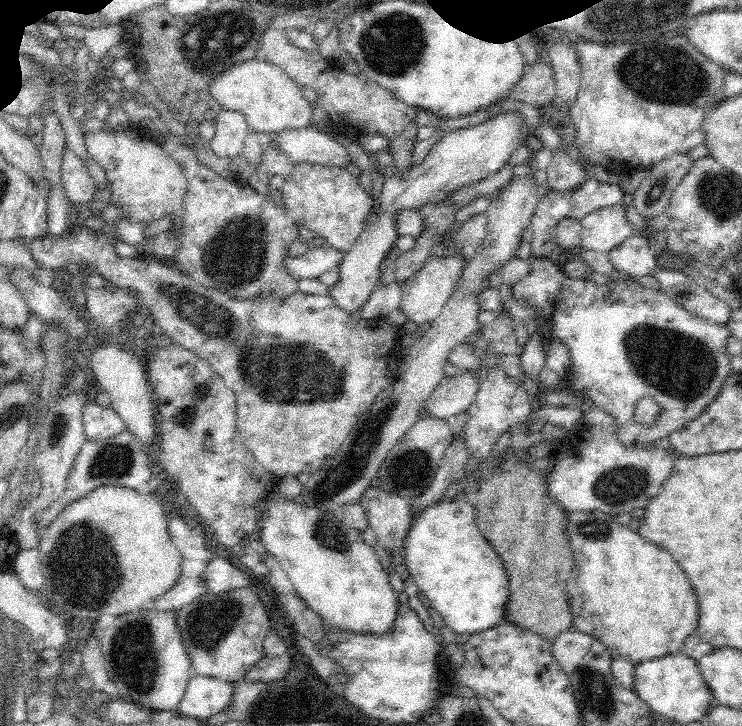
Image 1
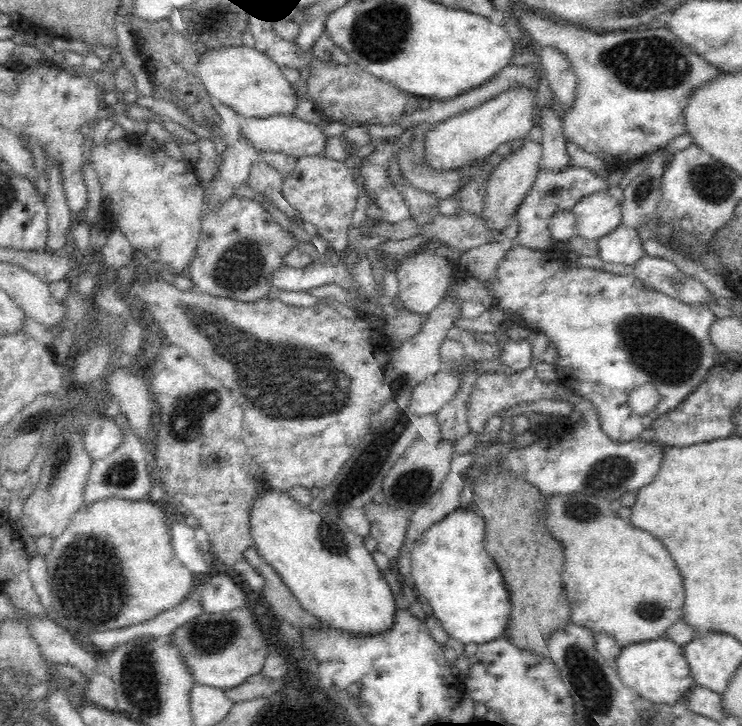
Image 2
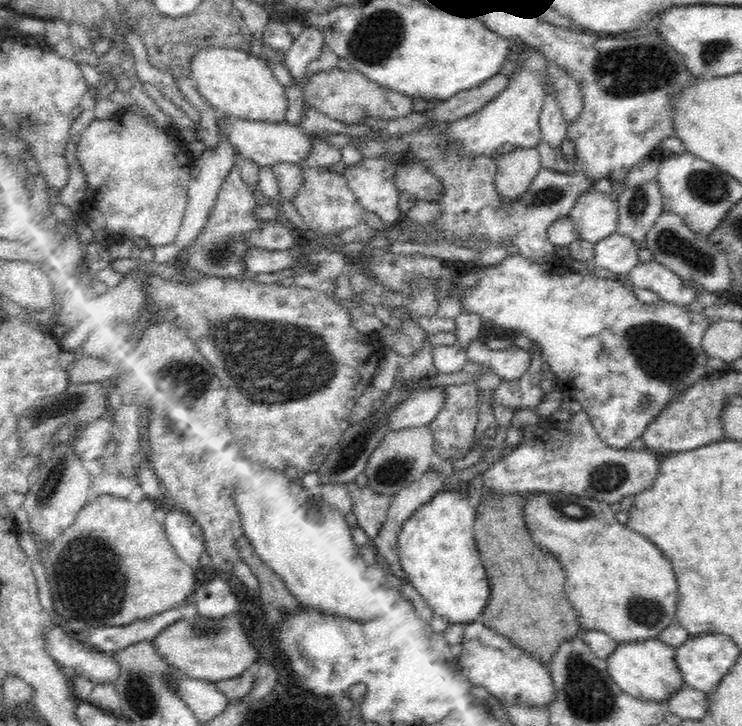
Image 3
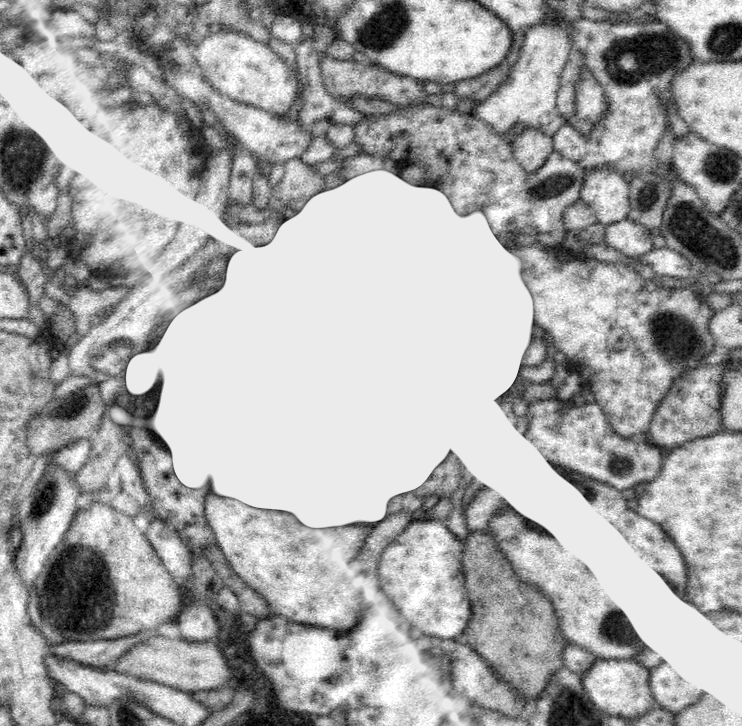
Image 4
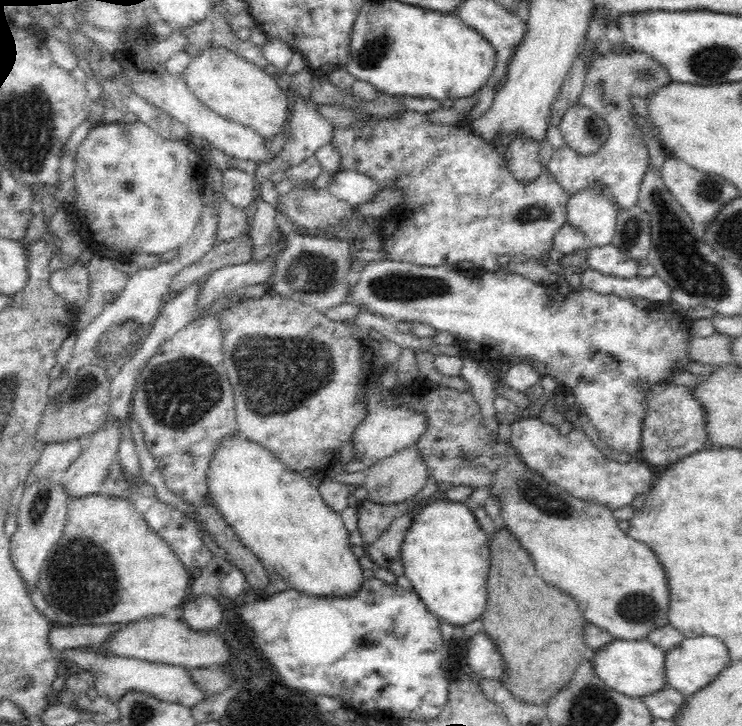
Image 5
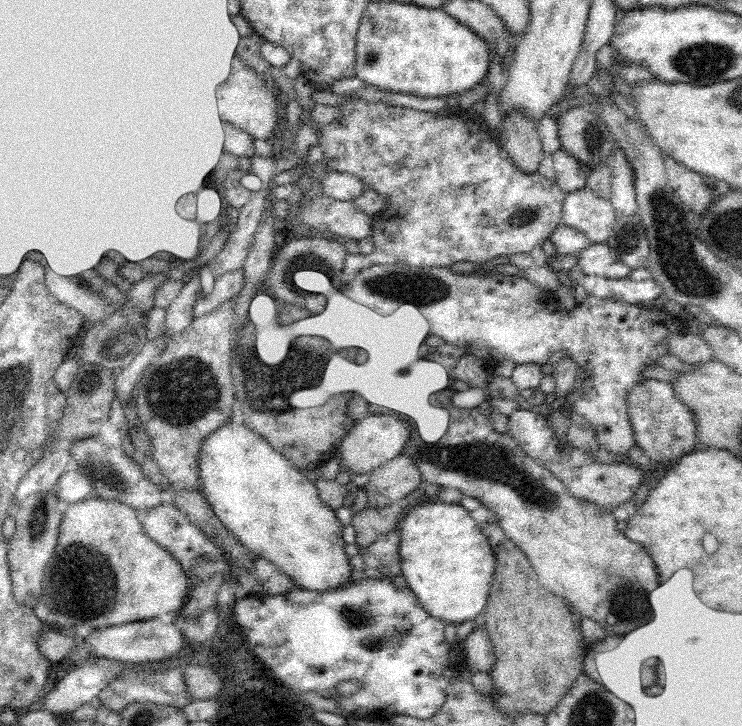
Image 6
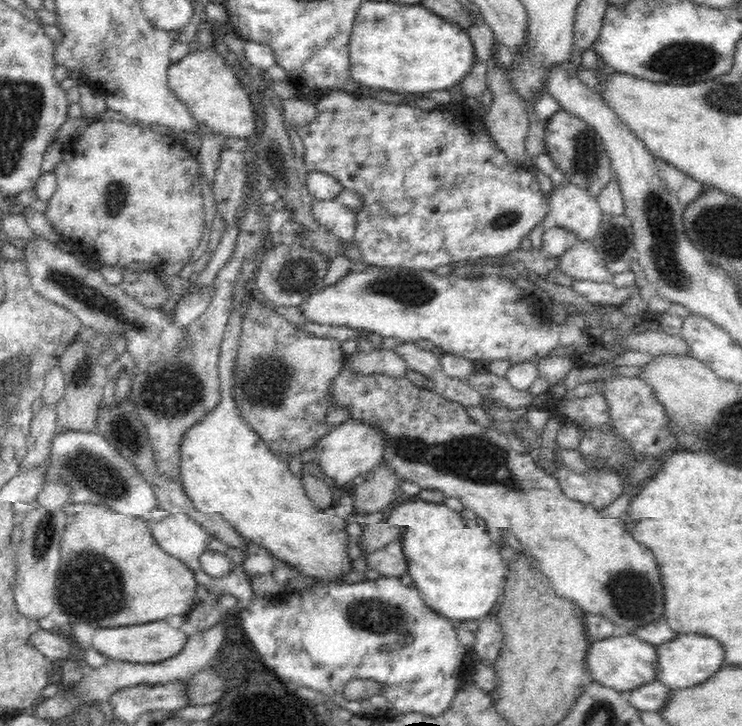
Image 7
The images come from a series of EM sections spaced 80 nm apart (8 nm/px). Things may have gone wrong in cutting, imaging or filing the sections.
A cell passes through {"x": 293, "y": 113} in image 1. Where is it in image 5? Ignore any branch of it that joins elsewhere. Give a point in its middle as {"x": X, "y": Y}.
{"x": 227, "y": 85}

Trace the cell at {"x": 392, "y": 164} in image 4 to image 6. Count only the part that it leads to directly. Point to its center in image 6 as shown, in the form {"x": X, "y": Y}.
{"x": 341, "y": 186}

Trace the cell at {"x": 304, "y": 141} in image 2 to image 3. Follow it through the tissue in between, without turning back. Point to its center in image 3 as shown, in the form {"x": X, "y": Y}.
{"x": 268, "y": 143}

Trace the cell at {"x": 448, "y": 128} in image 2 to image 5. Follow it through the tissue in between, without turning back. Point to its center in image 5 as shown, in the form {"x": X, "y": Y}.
{"x": 559, "y": 19}

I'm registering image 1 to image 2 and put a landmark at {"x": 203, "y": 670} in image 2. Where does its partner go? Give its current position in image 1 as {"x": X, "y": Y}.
{"x": 196, "y": 658}

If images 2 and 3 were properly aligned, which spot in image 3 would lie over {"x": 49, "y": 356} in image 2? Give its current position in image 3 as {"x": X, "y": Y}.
{"x": 48, "y": 351}

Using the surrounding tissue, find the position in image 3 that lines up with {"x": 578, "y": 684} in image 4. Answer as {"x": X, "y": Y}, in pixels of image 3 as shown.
{"x": 593, "y": 662}

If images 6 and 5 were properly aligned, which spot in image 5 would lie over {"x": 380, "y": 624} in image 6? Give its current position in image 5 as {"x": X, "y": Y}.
{"x": 380, "y": 624}

